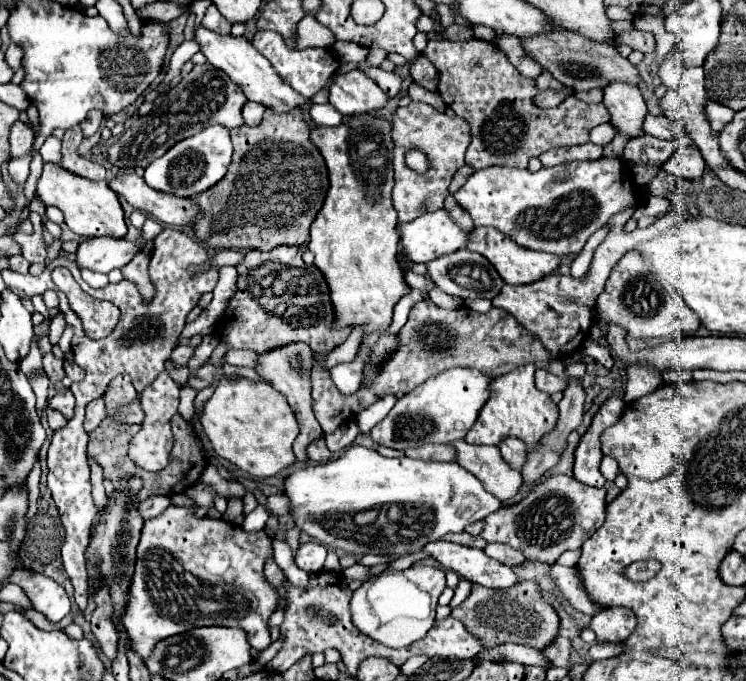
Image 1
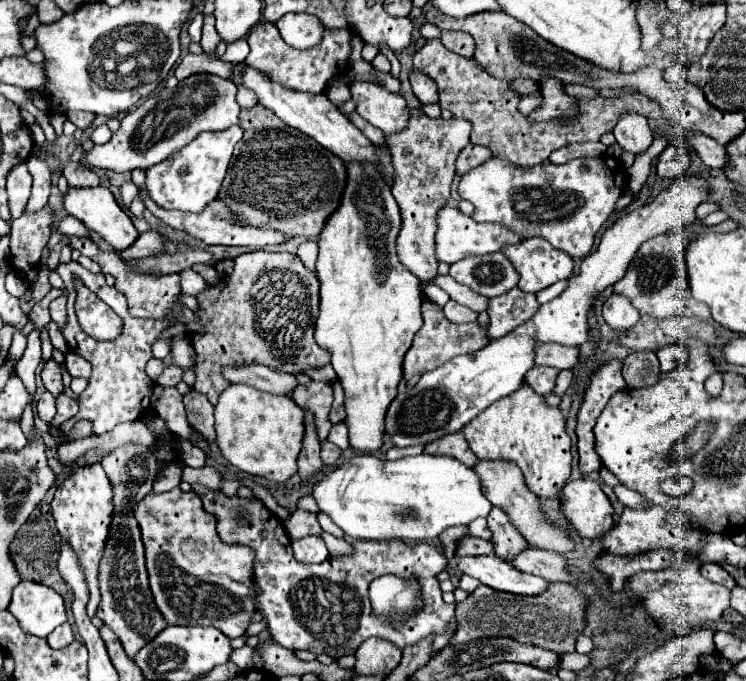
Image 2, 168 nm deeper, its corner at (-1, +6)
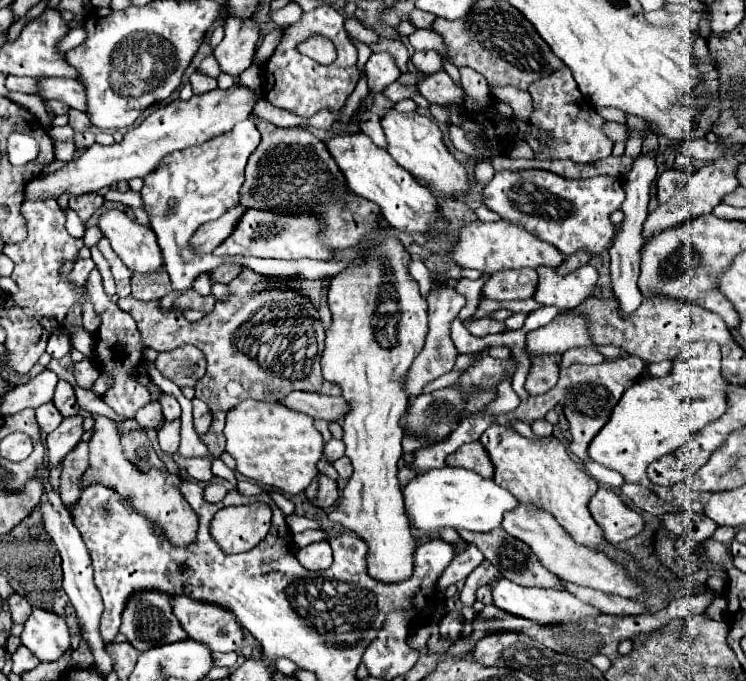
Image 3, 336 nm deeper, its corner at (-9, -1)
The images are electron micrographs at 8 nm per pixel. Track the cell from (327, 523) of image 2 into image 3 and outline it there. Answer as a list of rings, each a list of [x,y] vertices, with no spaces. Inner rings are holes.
[[[295,513],[286,516],[285,520],[292,534],[297,534],[307,529],[319,529],[317,521],[309,519],[305,516],[296,515]]]

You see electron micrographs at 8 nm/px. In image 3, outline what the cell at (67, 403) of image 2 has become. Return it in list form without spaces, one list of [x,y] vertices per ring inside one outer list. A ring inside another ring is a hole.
[[[81,415],[63,419],[63,423],[53,433],[49,433],[45,439],[49,465],[59,465],[65,459],[65,455],[81,441],[81,435],[83,435],[83,417]]]

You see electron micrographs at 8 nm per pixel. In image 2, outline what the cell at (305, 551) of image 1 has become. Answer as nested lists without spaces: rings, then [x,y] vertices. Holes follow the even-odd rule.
[[[305,536],[299,540],[293,540],[293,554],[295,560],[307,562],[307,564],[317,564],[327,558],[327,546],[319,536]]]

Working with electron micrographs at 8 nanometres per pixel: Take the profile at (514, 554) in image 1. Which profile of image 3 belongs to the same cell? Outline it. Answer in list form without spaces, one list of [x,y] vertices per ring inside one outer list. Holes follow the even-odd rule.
[[[563,581],[563,587],[573,593],[577,599],[581,599],[583,603],[593,605],[595,609],[599,609],[601,613],[607,615],[639,615],[645,613],[645,607],[637,601],[631,599],[623,599],[619,595],[607,595],[603,591],[595,591],[591,587],[579,587],[575,583],[567,583]]]

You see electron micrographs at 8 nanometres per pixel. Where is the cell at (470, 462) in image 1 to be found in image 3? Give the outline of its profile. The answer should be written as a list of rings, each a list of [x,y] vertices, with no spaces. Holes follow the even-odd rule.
[[[519,501],[515,511],[507,511],[501,527],[509,535],[527,543],[531,547],[531,551],[537,555],[539,563],[543,563],[543,567],[547,567],[559,579],[579,583],[579,585],[585,585],[585,587],[593,587],[593,589],[599,589],[599,591],[605,591],[605,593],[621,595],[621,597],[627,597],[627,599],[637,599],[641,595],[641,589],[627,577],[627,573],[619,565],[615,565],[603,553],[591,551],[591,549],[575,543],[575,539],[571,539],[571,535],[567,535],[563,531],[563,527],[559,527],[559,521],[555,517],[551,517],[541,507],[535,507],[533,503],[521,503]]]

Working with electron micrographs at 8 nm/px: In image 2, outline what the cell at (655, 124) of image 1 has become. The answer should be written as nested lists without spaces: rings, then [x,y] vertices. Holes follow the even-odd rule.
[[[683,132],[683,134],[687,134],[691,146],[695,148],[695,152],[699,154],[699,158],[703,160],[705,166],[723,170],[729,164],[727,150],[721,144],[715,144],[715,140],[709,140],[707,136],[703,136],[699,132]]]

